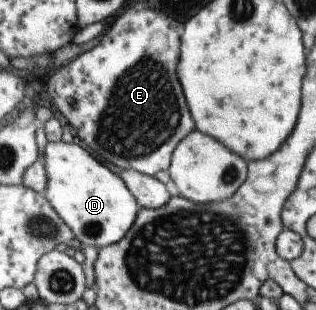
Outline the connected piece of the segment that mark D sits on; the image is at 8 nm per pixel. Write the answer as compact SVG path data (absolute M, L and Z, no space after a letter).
M47 140L42 148L39 157L46 170L44 198L74 238L96 248L120 240L132 226L139 208L124 182L74 142Z

